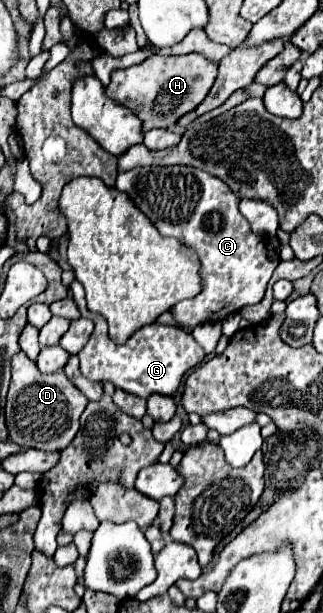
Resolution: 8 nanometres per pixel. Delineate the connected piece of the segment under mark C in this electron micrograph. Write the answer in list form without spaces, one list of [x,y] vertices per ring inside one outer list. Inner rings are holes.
[[[185,165],[135,167],[119,173],[115,187],[135,201],[161,235],[179,239],[199,255],[201,293],[171,307],[179,327],[195,329],[205,321],[225,321],[231,313],[265,297],[277,261],[267,257],[265,239],[251,231],[247,219],[237,209],[239,197],[219,177]]]

